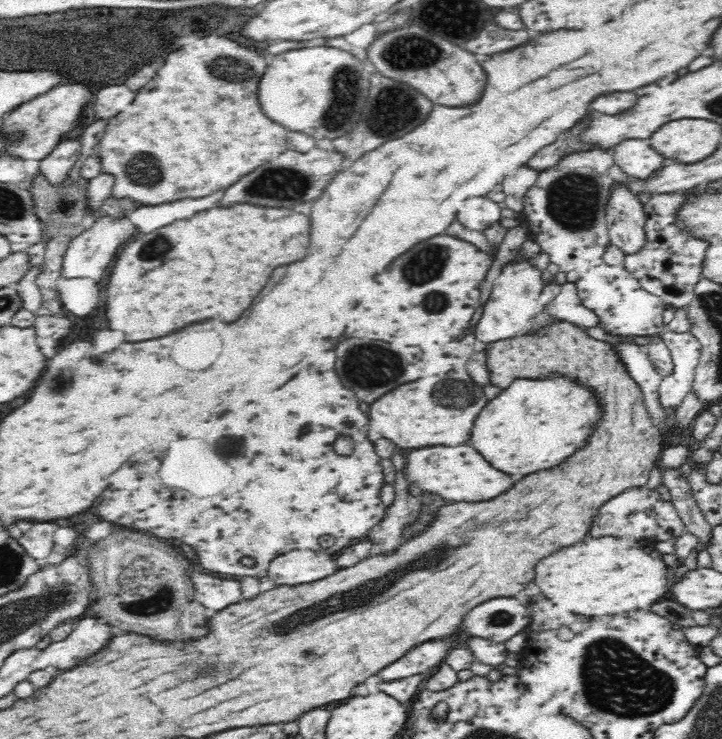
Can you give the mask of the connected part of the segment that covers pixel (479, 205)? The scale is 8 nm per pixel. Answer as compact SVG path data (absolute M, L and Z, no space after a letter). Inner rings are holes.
M475 197L474 200L466 201L463 208L456 216L458 224L462 224L468 230L484 232L486 228L501 222L502 205L492 202L486 197Z

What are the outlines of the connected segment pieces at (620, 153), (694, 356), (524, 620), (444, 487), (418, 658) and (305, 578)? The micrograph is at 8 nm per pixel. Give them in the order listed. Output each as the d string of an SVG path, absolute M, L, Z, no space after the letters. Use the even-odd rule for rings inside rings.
M625 140L610 151L614 163L632 180L646 181L666 167L666 158L648 140Z
M690 332L660 333L671 352L673 367L659 386L664 408L676 408L693 390L696 367L701 356L700 341Z
M516 598L488 600L472 608L464 620L468 636L478 636L488 641L505 644L530 625L528 610Z
M462 444L458 448L446 448L446 446L420 448L418 452L416 450L410 452L406 460L408 464L404 472L408 482L452 502L482 502L482 500L488 502L502 496L518 482L516 476L492 468L490 462L486 462L484 456L468 444Z
M430 642L430 644L422 644L418 648L414 648L414 652L408 652L402 660L386 666L380 672L382 682L396 682L396 680L404 680L408 676L414 674L424 674L428 672L432 666L438 666L444 658L446 658L446 644L444 642Z
M292 552L270 562L268 578L278 586L296 586L322 580L338 570L338 561L325 552Z

